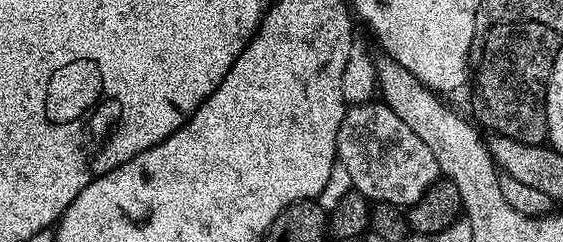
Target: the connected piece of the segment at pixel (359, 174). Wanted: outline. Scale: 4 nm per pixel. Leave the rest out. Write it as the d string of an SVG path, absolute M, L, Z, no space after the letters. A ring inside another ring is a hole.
M363 101L347 106L338 130L337 162L342 163L351 177L351 188L361 193L374 203L391 203L394 207L408 209L424 195L431 184L440 178L436 165L436 157L432 157L432 149L392 113L381 101Z

